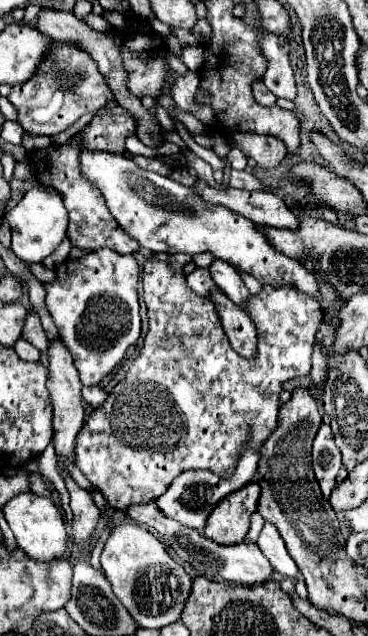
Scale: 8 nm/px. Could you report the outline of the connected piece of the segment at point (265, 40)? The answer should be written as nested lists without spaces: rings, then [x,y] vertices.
[[[266,31],[260,35],[258,47],[268,63],[262,83],[276,97],[294,101],[296,99],[296,81],[294,81],[294,73],[292,73],[292,67],[288,61],[288,39]]]

